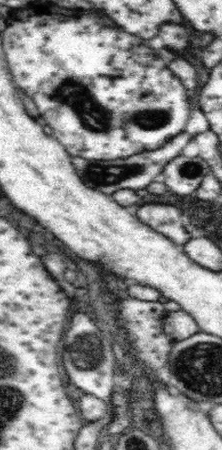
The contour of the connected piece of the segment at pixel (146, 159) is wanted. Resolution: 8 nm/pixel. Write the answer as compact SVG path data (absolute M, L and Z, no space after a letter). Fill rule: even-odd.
M182 132L182 134L174 136L174 138L170 140L172 144L166 144L166 148L160 148L160 150L154 150L154 152L144 152L144 154L132 156L132 158L128 158L128 160L100 160L100 162L94 162L94 160L75 157L72 158L71 161L83 182L90 189L102 190L102 192L106 192L106 194L114 194L114 192L124 190L124 188L137 190L138 188L144 188L146 184L150 184L152 178L162 172L164 164L168 164L172 158L181 155L182 148L184 148L192 138L190 133Z

